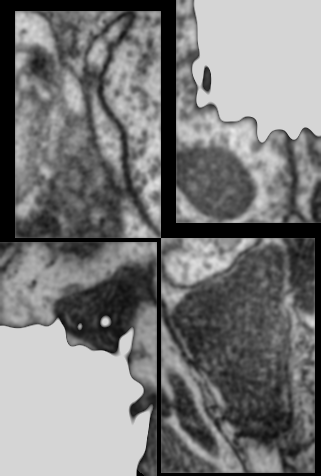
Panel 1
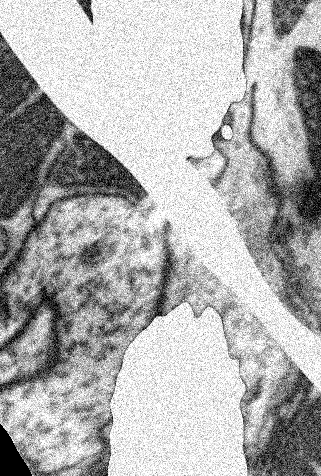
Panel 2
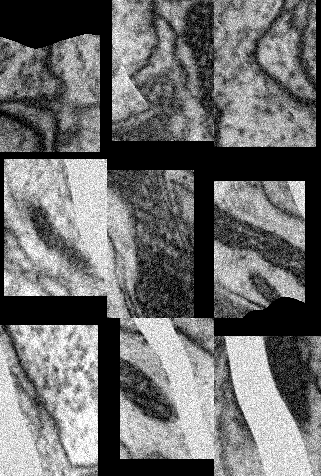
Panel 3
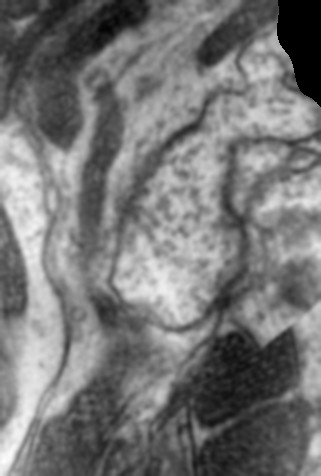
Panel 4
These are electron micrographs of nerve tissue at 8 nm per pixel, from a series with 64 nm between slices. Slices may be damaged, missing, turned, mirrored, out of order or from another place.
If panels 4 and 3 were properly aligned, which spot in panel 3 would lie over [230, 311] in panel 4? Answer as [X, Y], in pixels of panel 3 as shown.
[163, 5]

